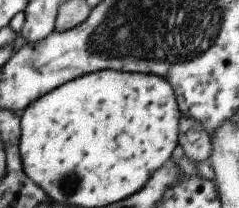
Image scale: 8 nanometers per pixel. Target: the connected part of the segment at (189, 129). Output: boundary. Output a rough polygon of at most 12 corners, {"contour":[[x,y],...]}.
{"contour":[[180,115],[177,143],[195,165],[211,150],[209,135]]}

